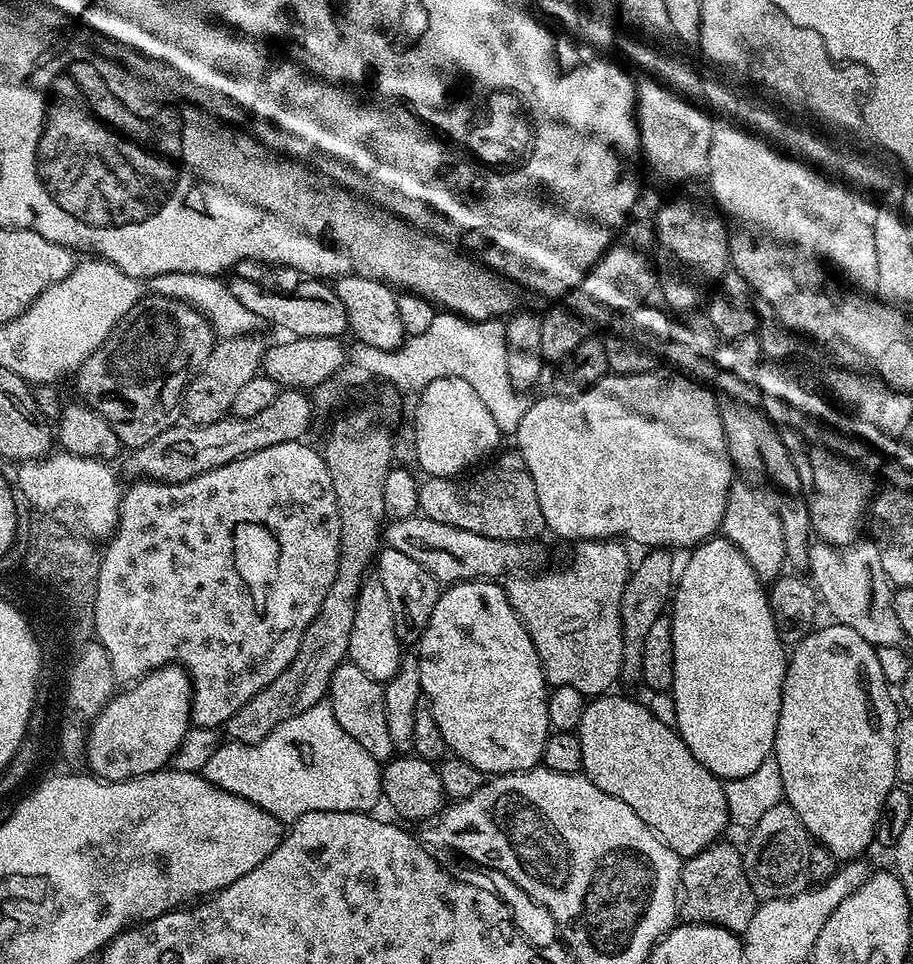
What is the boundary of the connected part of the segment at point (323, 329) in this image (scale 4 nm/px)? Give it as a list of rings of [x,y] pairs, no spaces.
[[[319,279],[307,281],[308,288],[300,288],[297,292],[271,292],[252,280],[231,281],[230,287],[234,298],[246,306],[246,310],[254,310],[254,314],[265,324],[273,324],[281,328],[284,334],[292,338],[340,338],[348,332],[348,319],[342,302],[338,299],[335,287],[326,285]]]

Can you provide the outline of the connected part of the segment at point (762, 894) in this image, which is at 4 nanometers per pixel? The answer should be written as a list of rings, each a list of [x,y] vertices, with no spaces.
[[[782,802],[762,818],[747,833],[748,845],[743,845],[744,873],[754,890],[757,901],[790,898],[809,887],[810,881],[810,850],[813,841],[810,839],[806,826],[798,814],[794,814],[787,802]]]

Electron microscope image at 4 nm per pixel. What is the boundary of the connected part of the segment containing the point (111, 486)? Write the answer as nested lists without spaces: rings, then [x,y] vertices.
[[[56,450],[39,460],[21,463],[17,468],[20,469],[16,472],[16,480],[14,476],[14,484],[19,495],[25,501],[35,501],[36,504],[45,504],[46,506],[61,506],[68,515],[73,515],[78,527],[88,529],[96,535],[105,533],[111,537],[112,533],[115,532],[120,521],[122,484],[116,481],[115,474],[108,469],[111,467],[105,461],[94,458],[78,458],[69,452]]]

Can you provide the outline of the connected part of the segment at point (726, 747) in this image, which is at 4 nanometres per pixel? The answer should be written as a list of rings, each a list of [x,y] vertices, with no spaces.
[[[713,538],[697,544],[695,548],[691,549],[689,556],[692,557],[685,562],[684,569],[681,572],[679,569],[670,601],[670,619],[674,638],[674,682],[670,691],[674,698],[674,706],[678,709],[675,729],[686,742],[690,754],[694,754],[696,761],[702,766],[706,766],[706,770],[710,770],[715,776],[720,777],[721,781],[746,778],[746,774],[754,774],[754,770],[758,770],[758,766],[762,766],[762,762],[770,759],[776,747],[776,727],[782,706],[784,675],[788,669],[786,645],[781,642],[778,630],[774,626],[765,585],[754,574],[754,570],[750,570],[750,562],[746,562],[746,558],[742,558],[738,546],[734,546],[729,540],[723,538]]]

